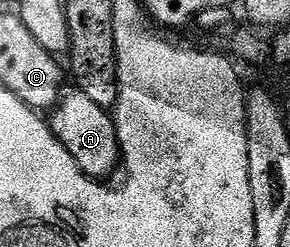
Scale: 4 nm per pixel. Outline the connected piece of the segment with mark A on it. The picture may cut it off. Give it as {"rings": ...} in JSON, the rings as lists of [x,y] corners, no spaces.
{"rings":[[[76,90],[69,91],[62,95],[48,113],[47,127],[85,176],[104,181],[105,176],[116,170],[117,163],[121,160],[121,140],[117,137],[117,128],[113,125],[112,118],[109,117],[112,115],[106,109],[95,106],[95,102],[87,98],[87,94]]]}

